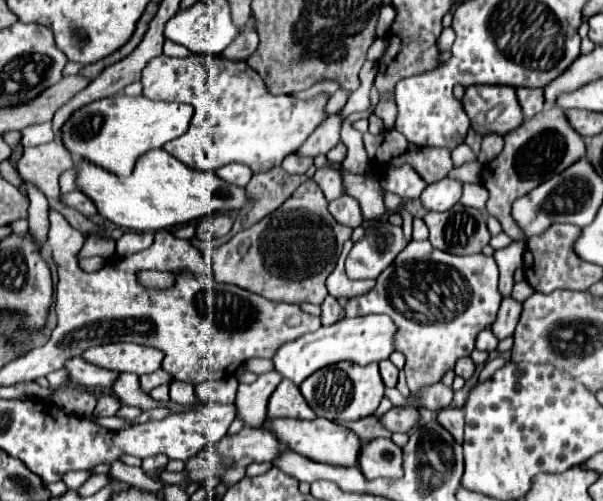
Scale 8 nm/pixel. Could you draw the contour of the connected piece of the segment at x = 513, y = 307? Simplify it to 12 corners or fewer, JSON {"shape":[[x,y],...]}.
{"shape":[[507,297],[491,331],[499,339],[513,335],[521,303]]}

